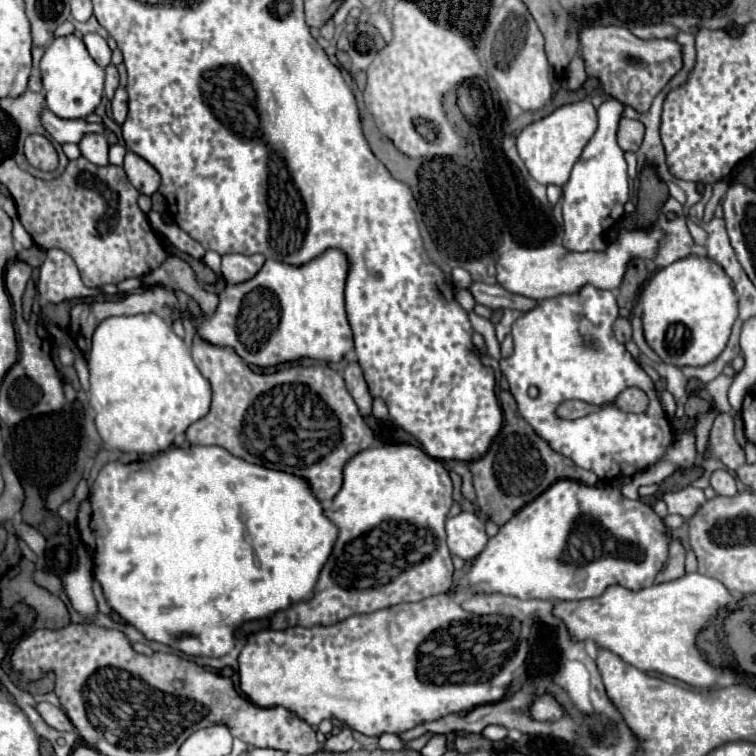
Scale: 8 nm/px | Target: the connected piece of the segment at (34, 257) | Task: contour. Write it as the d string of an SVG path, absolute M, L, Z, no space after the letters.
M33 245L31 249L23 249L17 253L17 259L31 265L31 267L39 267L43 261L45 261L45 251L37 245Z

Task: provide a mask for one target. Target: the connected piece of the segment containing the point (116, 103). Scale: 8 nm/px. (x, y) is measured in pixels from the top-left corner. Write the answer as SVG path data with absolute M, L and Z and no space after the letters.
M117 87L115 97L111 101L111 111L113 111L113 121L121 125L127 117L127 93L123 87Z

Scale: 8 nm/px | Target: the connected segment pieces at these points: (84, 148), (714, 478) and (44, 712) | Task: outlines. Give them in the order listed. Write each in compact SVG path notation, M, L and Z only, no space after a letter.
M99 133L85 135L79 143L79 149L81 149L81 155L91 163L109 165L109 143L105 135L99 135Z
M719 469L711 475L711 487L715 489L717 495L723 495L723 497L733 497L737 495L737 485L735 485L735 479L729 475L729 471L725 469Z
M39 703L37 705L39 715L45 719L45 723L57 731L73 731L73 723L71 719L65 715L65 711L61 707L55 707L51 703Z

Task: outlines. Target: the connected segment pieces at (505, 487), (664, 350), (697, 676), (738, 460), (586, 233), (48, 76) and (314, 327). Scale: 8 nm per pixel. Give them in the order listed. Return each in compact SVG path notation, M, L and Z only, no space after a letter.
M497 389L497 399L503 409L503 429L493 439L489 451L469 463L473 473L473 485L477 495L477 505L481 513L497 523L507 523L521 507L531 503L535 497L539 497L551 483L559 479L575 479L585 485L597 485L597 475L593 475L587 469L577 467L571 459L559 455L549 447L547 441L543 441L531 427L525 423L525 419L517 413L517 403L509 391Z
M695 255L679 259L669 267L657 271L641 291L641 307L643 307L643 335L649 347L659 355L663 363L673 363L677 367L701 367L719 357L725 349L731 327L737 319L737 295L733 291L733 283L717 263L709 263L709 259L697 259Z
M685 573L679 579L653 583L639 591L631 591L623 585L609 585L597 599L557 603L553 615L565 621L573 641L591 639L599 649L619 655L639 671L661 673L703 689L713 687L715 669L695 649L695 635L717 609L731 601L731 593L717 579L701 573Z
M731 415L715 417L715 423L709 433L709 447L711 447L711 453L727 469L735 471L739 465L745 465L745 451L735 439L735 423Z
M607 97L601 107L597 109L599 115L599 127L587 147L583 149L583 155L573 165L571 177L567 185L563 185L563 245L571 251L603 251L605 243L601 239L601 233L617 223L617 219L625 213L625 203L629 201L629 177L627 177L627 161L623 157L621 147L617 145L617 127L623 117L623 103L615 97Z
M75 35L57 37L41 59L41 77L45 89L45 105L61 119L81 119L91 115L103 99L103 69L91 59L83 41Z
M327 249L319 257L299 267L267 259L263 269L249 279L249 283L227 285L219 293L219 307L215 315L203 315L203 319L197 323L197 331L213 345L233 347L249 365L271 367L303 357L317 361L341 361L345 353L353 349L353 333L345 311L347 273L349 259L341 249Z

